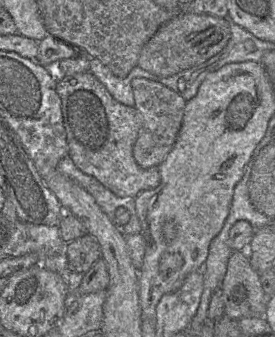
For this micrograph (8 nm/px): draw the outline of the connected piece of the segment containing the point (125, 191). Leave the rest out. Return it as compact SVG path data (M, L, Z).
M90 72L73 75L56 75L56 92L61 100L63 124L66 131L68 156L83 173L96 178L104 187L119 197L136 197L140 192L160 184L158 166L141 168L135 161L132 149L142 127L142 116L132 106L116 101L106 87Z

